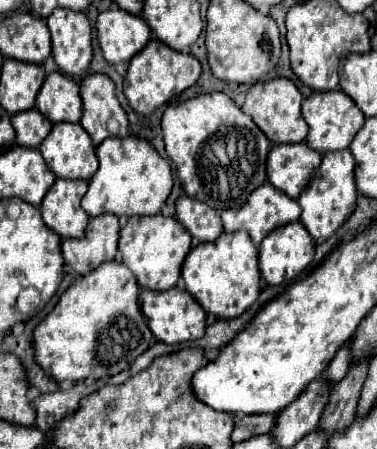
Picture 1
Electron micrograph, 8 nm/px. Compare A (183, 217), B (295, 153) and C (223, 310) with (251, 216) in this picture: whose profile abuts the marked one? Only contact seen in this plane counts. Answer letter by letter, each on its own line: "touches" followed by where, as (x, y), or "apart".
A: touches (221, 222)
B: touches (281, 191)
C: touches (244, 232)

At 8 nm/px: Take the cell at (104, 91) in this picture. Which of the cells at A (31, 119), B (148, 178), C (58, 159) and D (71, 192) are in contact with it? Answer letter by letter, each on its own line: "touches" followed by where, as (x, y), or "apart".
A: apart
B: touches (111, 136)
C: touches (88, 133)
D: apart

